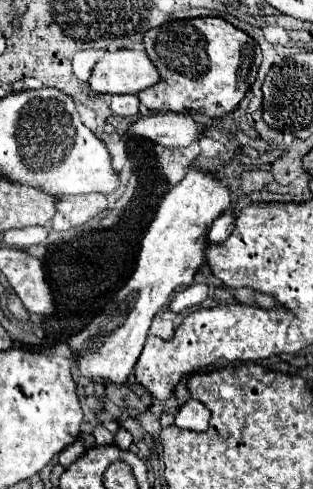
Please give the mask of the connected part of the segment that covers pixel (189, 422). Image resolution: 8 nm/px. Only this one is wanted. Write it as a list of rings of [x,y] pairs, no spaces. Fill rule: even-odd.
[[[188,400],[176,416],[176,426],[194,432],[206,432],[208,422],[210,422],[210,412],[198,400]]]

